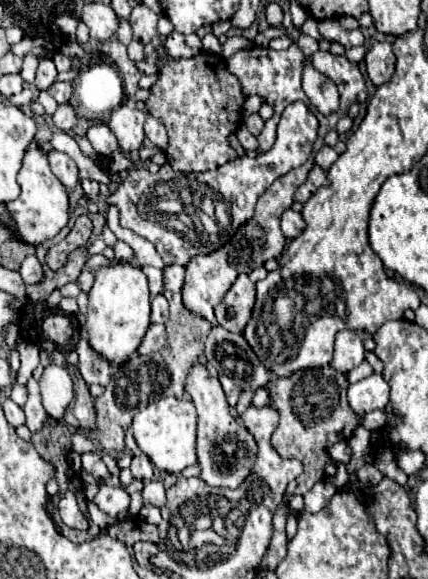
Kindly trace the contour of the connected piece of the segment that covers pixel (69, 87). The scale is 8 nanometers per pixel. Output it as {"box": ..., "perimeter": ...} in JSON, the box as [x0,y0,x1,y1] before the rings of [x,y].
{"box":[47,81,73,103],"perimeter":[[[69,81],[53,83],[53,85],[47,89],[47,93],[49,93],[49,95],[53,95],[57,103],[69,101],[69,99],[71,99],[71,93],[73,93],[73,83],[69,83]]]}

